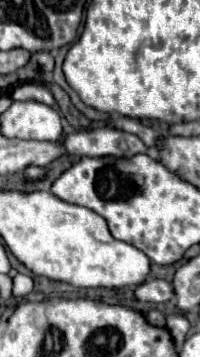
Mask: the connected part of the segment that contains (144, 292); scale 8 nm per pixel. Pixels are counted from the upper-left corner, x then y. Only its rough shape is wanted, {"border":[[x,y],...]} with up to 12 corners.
{"border":[[150,278],[136,288],[142,302],[168,302],[174,288],[166,280]]}

